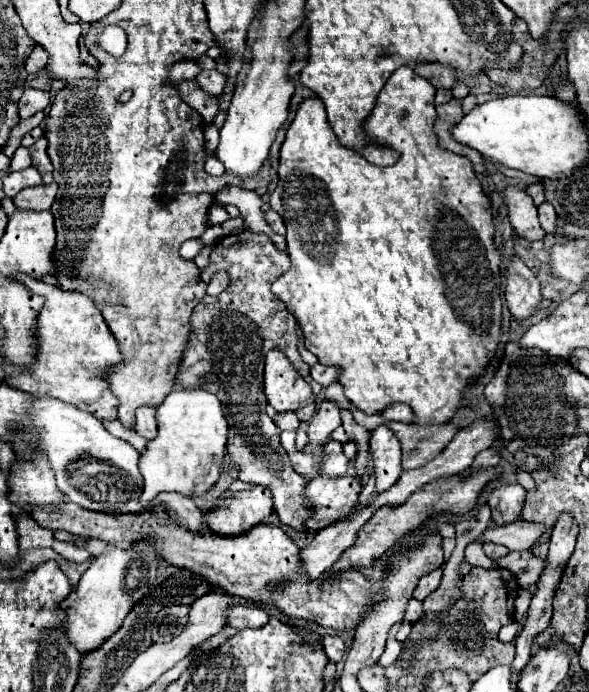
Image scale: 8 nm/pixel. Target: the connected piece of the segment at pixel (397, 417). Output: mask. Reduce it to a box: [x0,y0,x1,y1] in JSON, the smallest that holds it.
[380,404,414,424]

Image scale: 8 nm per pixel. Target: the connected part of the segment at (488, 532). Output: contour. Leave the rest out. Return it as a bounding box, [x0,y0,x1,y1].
[474,520,544,550]

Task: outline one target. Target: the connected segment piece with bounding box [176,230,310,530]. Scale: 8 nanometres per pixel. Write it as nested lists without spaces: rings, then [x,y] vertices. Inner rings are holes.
[[[244,230],[240,234],[224,236],[214,246],[210,264],[202,270],[202,278],[212,278],[218,270],[226,270],[230,286],[220,296],[204,296],[194,308],[190,318],[190,340],[180,362],[176,386],[188,386],[196,376],[208,380],[208,388],[220,398],[228,420],[228,452],[240,466],[240,480],[270,488],[274,512],[280,522],[294,530],[306,530],[304,520],[310,516],[310,504],[302,498],[306,480],[294,472],[290,458],[280,444],[280,428],[266,414],[268,402],[262,384],[264,356],[272,348],[282,350],[302,376],[308,376],[310,370],[298,352],[300,338],[296,334],[296,318],[270,292],[274,276],[284,274],[288,268],[288,254],[278,250],[264,232]]]

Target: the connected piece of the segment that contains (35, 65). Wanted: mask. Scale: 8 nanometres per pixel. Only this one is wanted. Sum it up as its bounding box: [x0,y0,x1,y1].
[26,46,48,74]

